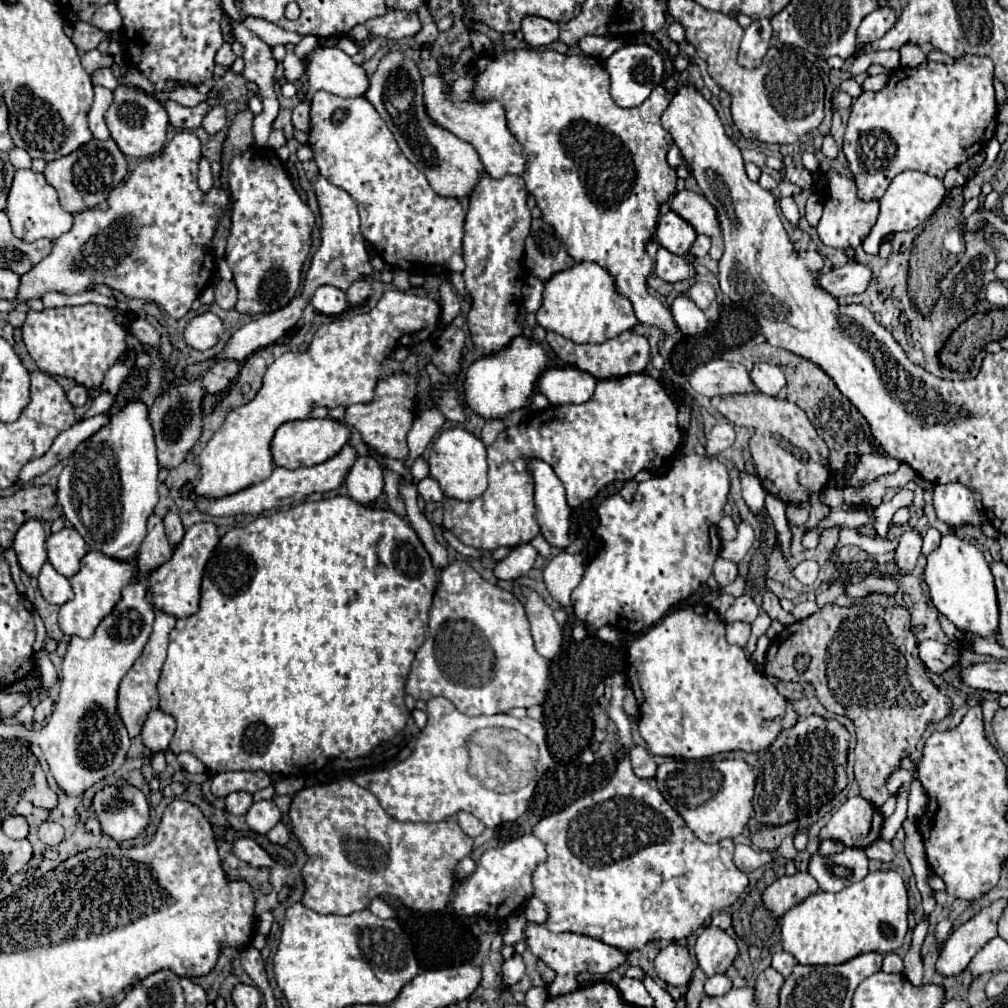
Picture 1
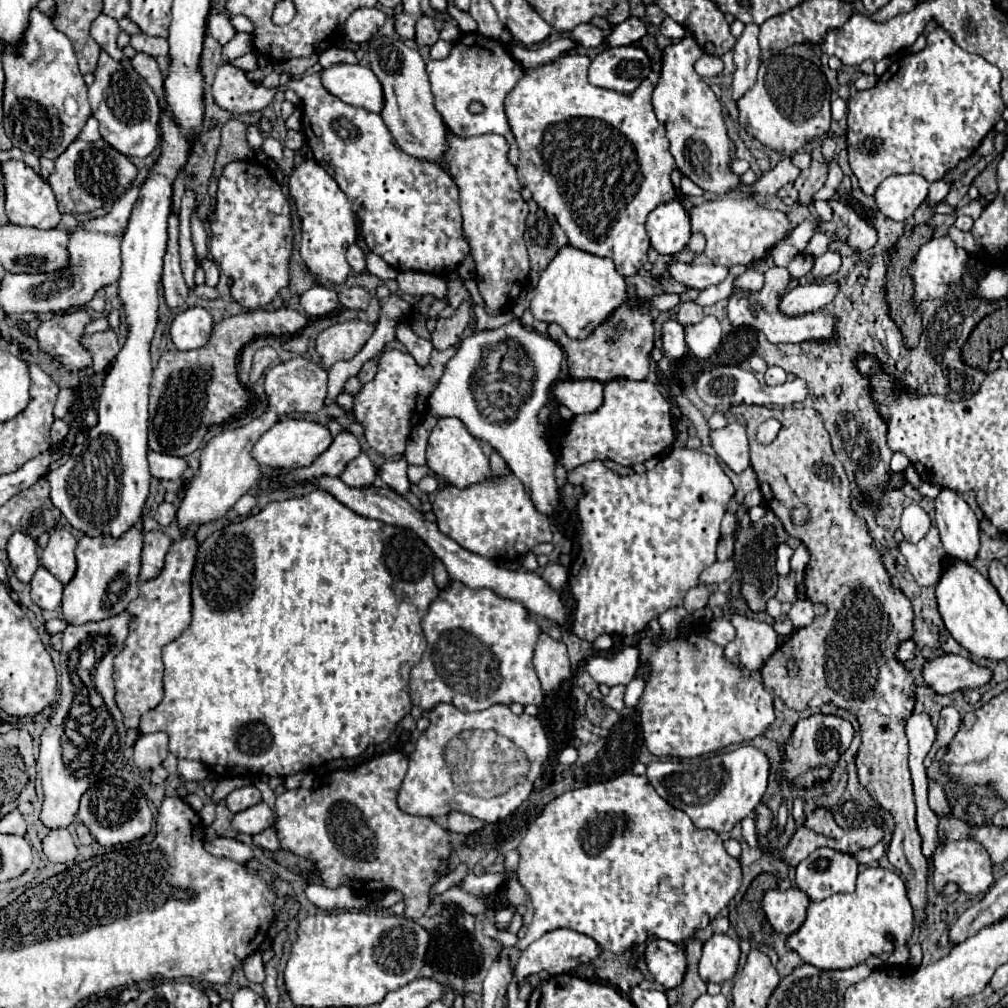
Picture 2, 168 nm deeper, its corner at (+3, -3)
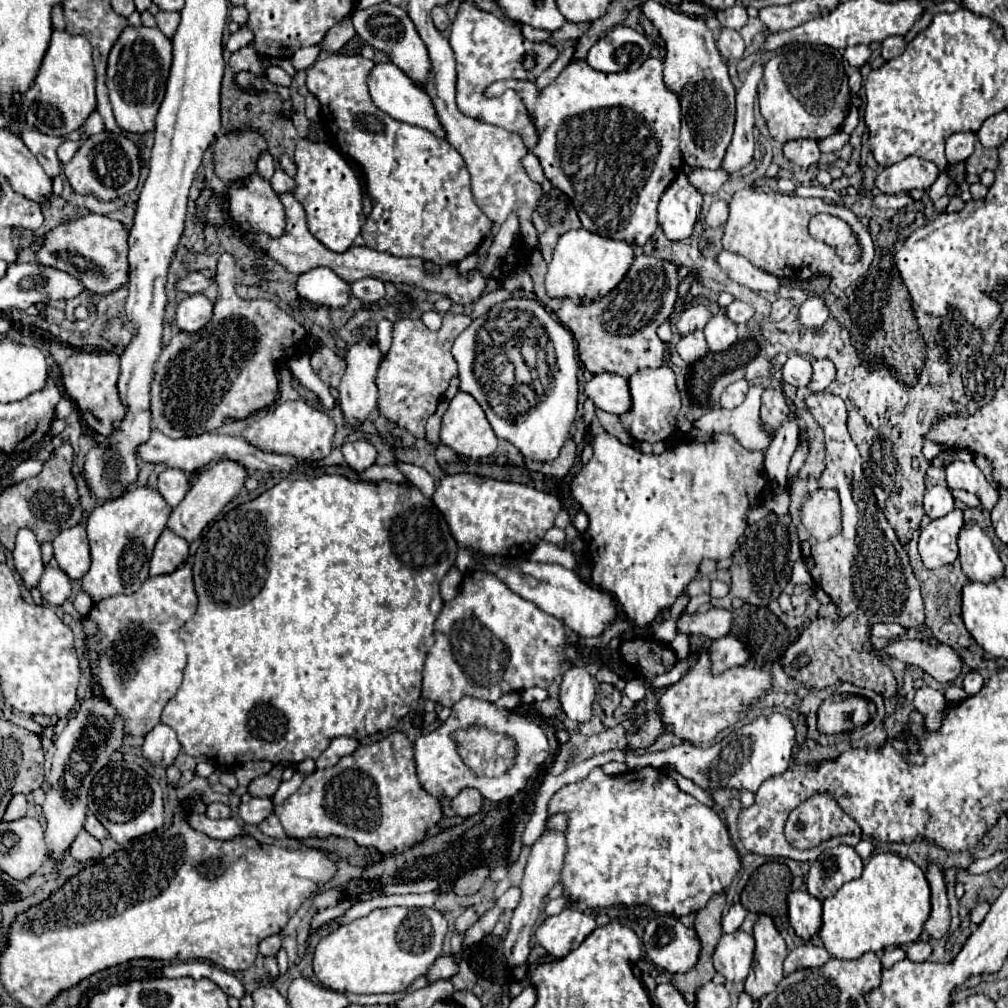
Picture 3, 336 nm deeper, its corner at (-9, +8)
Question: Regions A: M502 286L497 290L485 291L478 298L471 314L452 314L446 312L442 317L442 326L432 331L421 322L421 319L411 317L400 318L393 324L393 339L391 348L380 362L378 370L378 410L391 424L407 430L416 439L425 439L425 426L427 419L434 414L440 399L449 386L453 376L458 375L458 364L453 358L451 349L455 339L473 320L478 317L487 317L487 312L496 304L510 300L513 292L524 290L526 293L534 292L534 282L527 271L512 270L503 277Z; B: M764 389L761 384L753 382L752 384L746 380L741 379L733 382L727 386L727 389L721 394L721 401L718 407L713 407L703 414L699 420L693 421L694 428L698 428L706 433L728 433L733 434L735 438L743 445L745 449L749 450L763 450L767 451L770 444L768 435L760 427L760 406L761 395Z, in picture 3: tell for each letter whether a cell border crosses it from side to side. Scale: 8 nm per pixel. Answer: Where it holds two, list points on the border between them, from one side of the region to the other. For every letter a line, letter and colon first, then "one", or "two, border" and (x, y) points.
A: one
B: two, border (751, 384), (740, 404), (730, 409), (719, 406)

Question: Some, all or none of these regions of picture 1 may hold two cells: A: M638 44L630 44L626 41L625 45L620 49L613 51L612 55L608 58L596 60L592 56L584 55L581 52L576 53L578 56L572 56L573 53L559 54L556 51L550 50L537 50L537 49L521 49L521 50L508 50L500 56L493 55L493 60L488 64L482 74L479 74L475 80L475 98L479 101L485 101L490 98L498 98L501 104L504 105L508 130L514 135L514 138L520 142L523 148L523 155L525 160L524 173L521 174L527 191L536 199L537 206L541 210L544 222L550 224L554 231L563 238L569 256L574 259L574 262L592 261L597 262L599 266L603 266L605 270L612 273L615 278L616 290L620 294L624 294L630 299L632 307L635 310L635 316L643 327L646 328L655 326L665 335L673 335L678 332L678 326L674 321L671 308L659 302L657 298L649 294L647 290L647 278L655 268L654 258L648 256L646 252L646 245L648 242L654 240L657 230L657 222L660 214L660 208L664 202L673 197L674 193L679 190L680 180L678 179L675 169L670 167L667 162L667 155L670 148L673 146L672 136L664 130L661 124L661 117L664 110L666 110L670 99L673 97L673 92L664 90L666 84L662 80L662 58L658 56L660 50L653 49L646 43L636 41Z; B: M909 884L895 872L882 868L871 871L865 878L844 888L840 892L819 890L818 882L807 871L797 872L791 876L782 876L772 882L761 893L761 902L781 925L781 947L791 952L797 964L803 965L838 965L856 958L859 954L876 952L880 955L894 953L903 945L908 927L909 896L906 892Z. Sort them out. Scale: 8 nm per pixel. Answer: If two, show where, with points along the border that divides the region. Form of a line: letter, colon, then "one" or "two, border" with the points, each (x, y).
A: two, border (603, 61), (609, 77), (609, 94), (621, 107), (638, 105), (658, 84), (663, 84)
B: two, border (819, 891), (815, 891), (801, 902), (793, 905), (780, 919)

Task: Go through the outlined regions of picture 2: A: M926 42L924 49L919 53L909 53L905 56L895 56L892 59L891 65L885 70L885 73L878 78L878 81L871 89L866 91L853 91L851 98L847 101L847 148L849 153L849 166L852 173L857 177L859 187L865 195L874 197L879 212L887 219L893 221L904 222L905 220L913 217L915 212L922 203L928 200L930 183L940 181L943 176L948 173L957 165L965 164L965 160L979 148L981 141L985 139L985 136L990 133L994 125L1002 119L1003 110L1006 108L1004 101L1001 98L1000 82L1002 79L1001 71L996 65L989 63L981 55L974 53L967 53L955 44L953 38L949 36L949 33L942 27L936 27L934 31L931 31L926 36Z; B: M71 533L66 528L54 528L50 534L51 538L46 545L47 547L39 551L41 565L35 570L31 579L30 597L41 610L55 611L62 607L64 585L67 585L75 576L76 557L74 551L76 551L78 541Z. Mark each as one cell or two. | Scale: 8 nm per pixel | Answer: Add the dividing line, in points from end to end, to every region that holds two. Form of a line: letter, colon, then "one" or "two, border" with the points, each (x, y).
A: two, border (929, 184), (918, 173), (891, 174), (877, 186), (872, 195)
B: two, border (41, 565), (53, 575), (63, 586)

